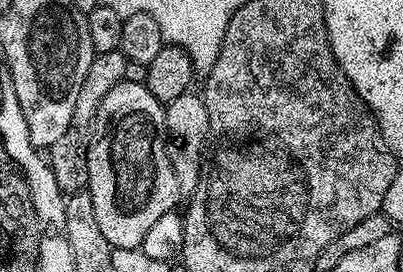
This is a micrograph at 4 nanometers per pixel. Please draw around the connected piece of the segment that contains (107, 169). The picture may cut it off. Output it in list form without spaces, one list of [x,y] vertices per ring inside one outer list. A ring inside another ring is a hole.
[[[122,79],[117,85],[109,87],[108,93],[101,99],[98,109],[101,114],[104,112],[104,130],[96,138],[93,136],[88,146],[88,187],[86,191],[94,199],[94,219],[98,219],[98,227],[102,231],[102,235],[106,235],[106,239],[113,249],[138,249],[141,248],[150,227],[153,227],[162,215],[175,210],[177,208],[176,200],[181,200],[182,197],[178,187],[178,175],[174,175],[174,167],[170,163],[168,154],[168,133],[164,130],[164,105],[157,97],[150,95],[147,84],[130,83]]]

